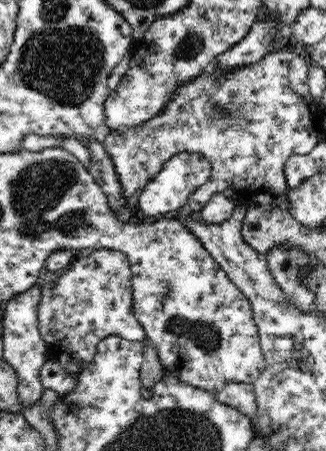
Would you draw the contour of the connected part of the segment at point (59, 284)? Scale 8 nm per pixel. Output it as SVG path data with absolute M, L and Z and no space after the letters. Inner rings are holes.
M112 249L77 255L70 269L41 287L37 329L47 346L48 360L61 363L65 373L80 374L94 361L98 343L117 335L143 341L144 326L133 310L132 272L127 256Z

